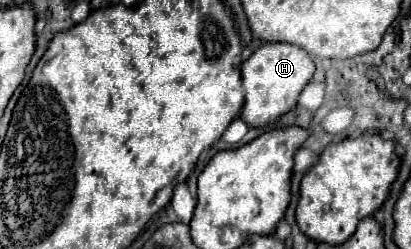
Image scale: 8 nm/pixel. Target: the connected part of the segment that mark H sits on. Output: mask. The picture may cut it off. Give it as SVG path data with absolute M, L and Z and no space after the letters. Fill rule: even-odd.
M281 42L261 44L243 62L243 68L241 68L241 78L243 78L243 86L245 86L245 106L239 114L241 120L253 128L273 124L279 116L283 116L295 108L297 98L299 98L303 86L313 78L313 72L315 72L313 58L299 46L281 44Z

